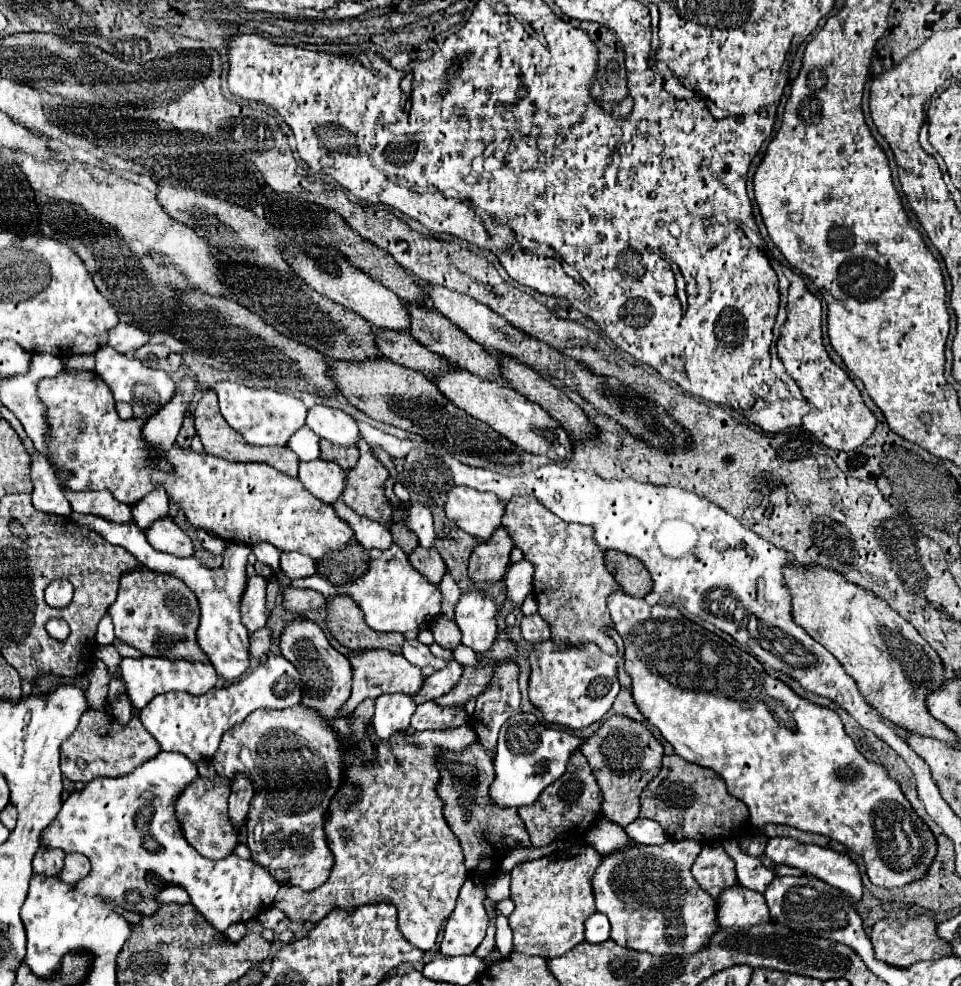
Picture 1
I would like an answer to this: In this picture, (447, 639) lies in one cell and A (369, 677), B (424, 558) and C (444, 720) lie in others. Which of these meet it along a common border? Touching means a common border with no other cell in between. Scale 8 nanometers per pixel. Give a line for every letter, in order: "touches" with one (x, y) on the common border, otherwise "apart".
A: apart
B: apart
C: apart

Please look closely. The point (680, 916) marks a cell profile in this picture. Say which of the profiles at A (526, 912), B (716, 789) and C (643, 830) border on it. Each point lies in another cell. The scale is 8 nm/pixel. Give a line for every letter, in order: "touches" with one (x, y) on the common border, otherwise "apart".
A: touches (592, 884)
B: touches (687, 839)
C: touches (654, 845)

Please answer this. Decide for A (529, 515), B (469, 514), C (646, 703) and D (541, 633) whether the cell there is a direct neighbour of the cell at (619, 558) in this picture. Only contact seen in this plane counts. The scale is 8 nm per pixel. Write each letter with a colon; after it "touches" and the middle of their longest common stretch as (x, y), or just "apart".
A: touches (610, 572)
B: apart
C: touches (631, 595)
D: apart

